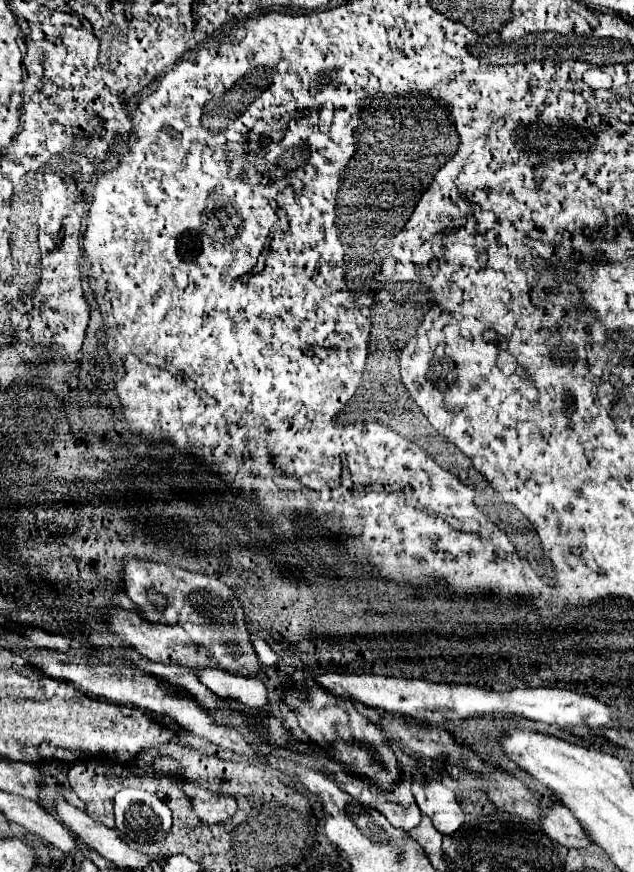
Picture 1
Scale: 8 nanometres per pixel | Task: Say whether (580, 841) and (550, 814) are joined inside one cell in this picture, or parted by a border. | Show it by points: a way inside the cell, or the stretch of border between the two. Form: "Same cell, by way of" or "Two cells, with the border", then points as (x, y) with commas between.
Same cell, by way of (566, 843)

